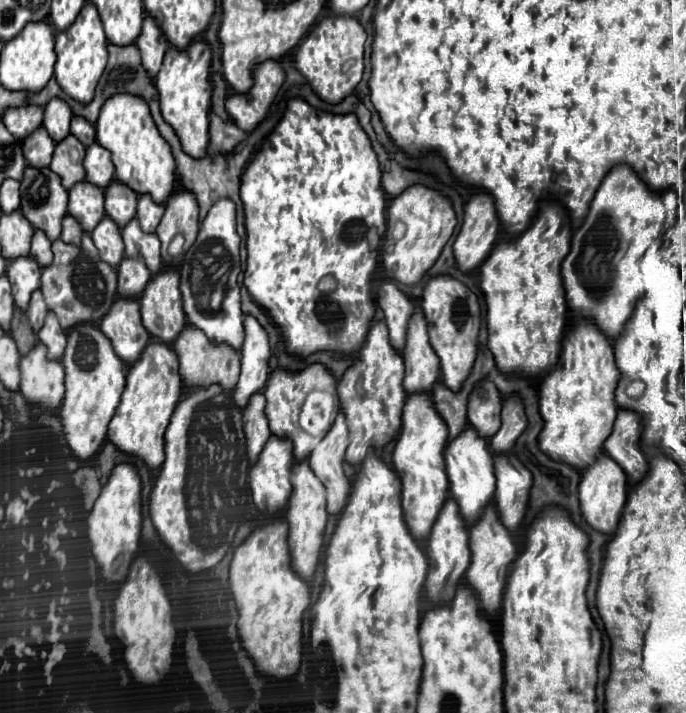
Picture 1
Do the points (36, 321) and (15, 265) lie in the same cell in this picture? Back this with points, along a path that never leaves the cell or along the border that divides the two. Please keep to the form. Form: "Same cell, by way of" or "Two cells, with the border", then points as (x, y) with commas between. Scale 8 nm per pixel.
Two cells, with the border (26, 311), (28, 310), (28, 305), (30, 304), (33, 292), (35, 292), (35, 290), (40, 289)

